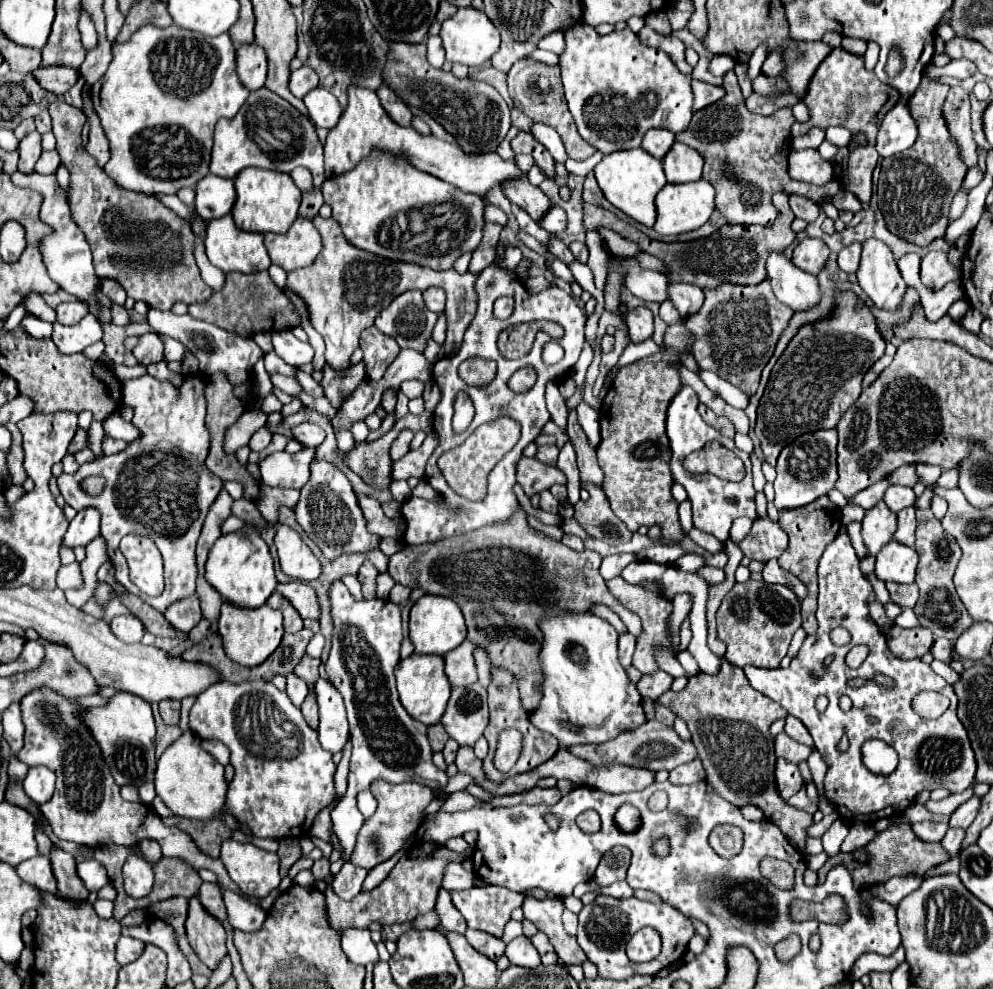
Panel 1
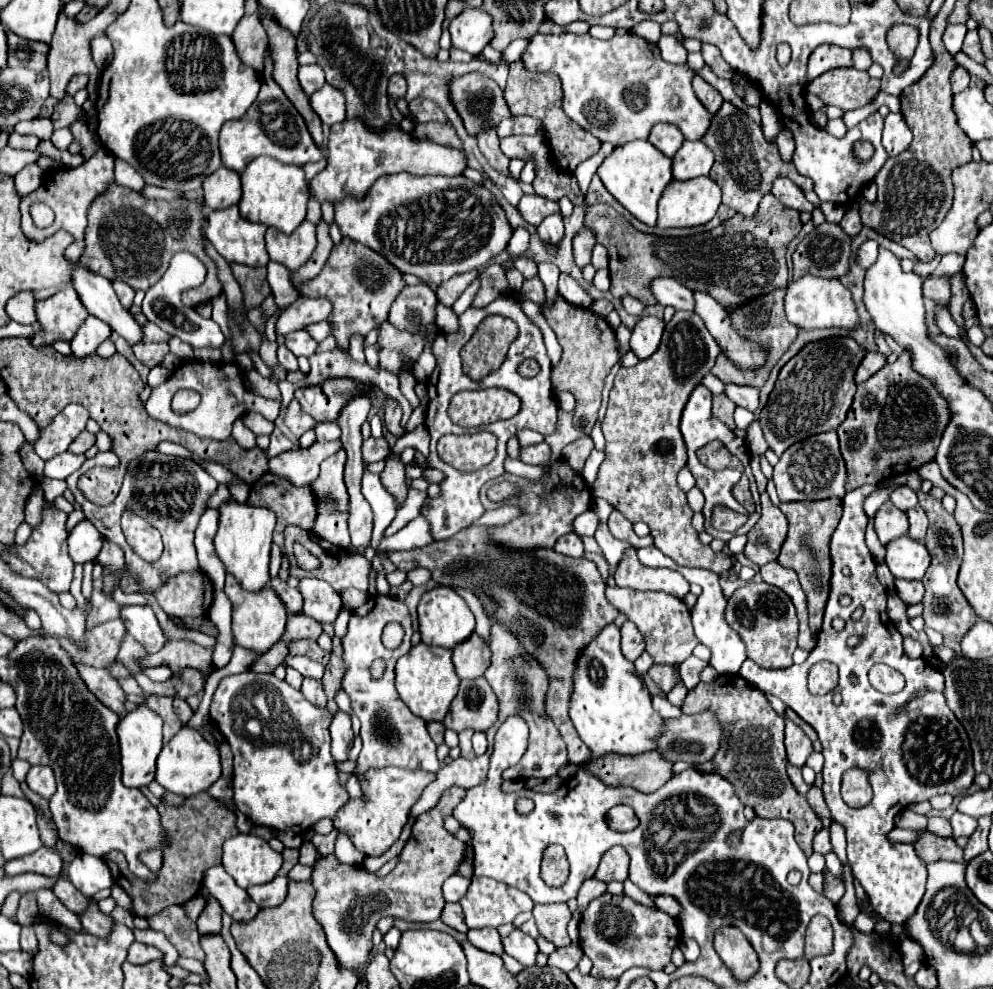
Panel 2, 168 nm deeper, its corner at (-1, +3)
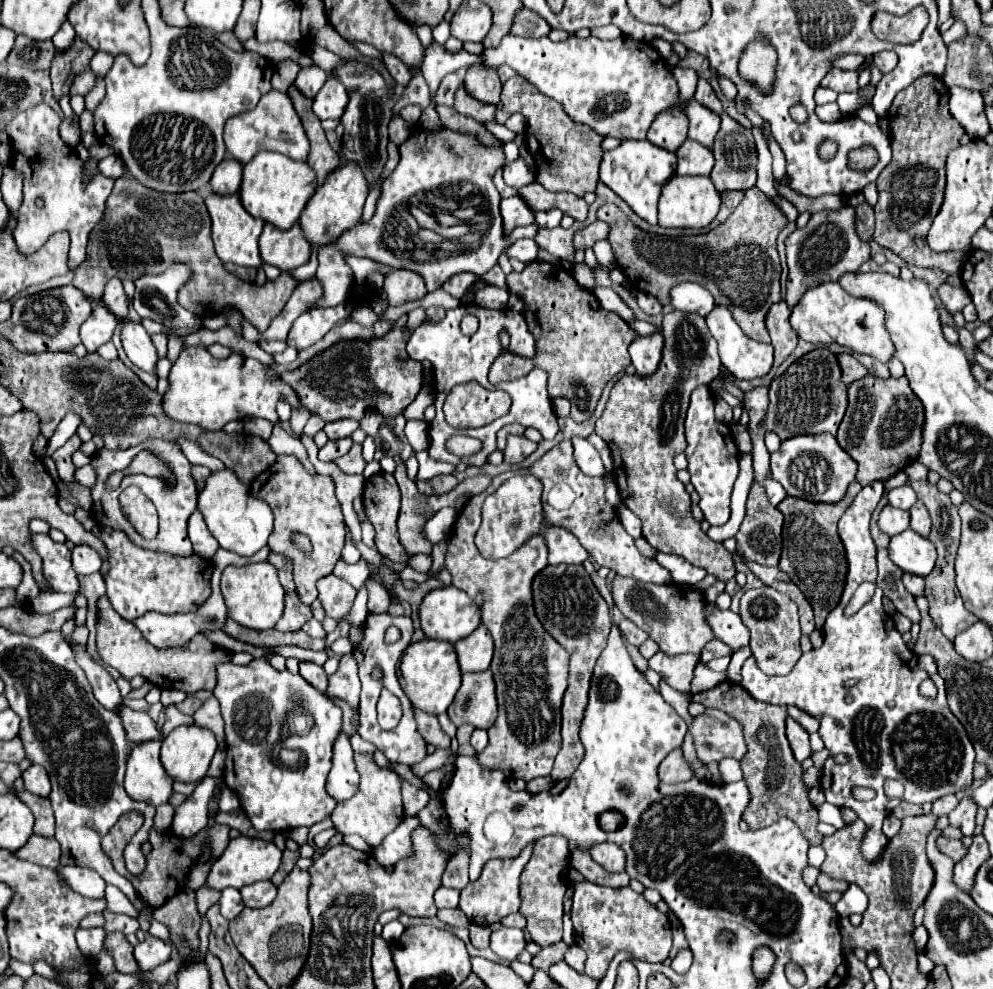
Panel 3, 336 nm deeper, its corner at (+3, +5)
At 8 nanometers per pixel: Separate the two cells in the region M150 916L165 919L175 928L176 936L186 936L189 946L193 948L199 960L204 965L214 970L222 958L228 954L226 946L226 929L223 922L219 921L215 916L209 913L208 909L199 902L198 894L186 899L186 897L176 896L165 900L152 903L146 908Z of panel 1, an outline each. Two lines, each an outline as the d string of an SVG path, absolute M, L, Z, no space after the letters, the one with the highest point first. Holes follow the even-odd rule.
M198 894L188 900L188 917L185 923L186 939L199 960L214 970L228 954L226 929L223 922L209 913L199 902Z
M176 896L152 903L146 908L150 916L165 919L175 928L176 936L186 934L185 923L188 917L188 900Z

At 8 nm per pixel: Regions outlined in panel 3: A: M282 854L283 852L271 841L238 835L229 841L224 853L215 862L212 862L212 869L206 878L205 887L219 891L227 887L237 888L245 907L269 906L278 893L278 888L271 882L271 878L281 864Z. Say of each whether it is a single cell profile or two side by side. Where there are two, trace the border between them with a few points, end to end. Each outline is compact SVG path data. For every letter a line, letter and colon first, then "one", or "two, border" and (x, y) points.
A: two, border (270, 880), (258, 880), (243, 885), (239, 889)

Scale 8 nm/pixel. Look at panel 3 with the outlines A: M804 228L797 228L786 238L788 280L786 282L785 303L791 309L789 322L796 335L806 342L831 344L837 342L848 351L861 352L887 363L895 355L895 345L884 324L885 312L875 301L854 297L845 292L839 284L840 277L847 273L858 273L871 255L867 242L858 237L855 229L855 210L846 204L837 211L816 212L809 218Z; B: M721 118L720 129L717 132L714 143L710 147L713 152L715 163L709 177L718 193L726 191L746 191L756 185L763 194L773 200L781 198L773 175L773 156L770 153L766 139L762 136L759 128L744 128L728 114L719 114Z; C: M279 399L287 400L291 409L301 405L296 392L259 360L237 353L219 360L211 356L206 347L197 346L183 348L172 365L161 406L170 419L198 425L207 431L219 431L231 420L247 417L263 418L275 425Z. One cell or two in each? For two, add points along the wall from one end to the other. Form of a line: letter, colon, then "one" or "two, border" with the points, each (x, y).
A: two, border (838, 281), (831, 280), (811, 286), (791, 309)
B: two, border (752, 129), (751, 132), (756, 149), (756, 184)
C: one

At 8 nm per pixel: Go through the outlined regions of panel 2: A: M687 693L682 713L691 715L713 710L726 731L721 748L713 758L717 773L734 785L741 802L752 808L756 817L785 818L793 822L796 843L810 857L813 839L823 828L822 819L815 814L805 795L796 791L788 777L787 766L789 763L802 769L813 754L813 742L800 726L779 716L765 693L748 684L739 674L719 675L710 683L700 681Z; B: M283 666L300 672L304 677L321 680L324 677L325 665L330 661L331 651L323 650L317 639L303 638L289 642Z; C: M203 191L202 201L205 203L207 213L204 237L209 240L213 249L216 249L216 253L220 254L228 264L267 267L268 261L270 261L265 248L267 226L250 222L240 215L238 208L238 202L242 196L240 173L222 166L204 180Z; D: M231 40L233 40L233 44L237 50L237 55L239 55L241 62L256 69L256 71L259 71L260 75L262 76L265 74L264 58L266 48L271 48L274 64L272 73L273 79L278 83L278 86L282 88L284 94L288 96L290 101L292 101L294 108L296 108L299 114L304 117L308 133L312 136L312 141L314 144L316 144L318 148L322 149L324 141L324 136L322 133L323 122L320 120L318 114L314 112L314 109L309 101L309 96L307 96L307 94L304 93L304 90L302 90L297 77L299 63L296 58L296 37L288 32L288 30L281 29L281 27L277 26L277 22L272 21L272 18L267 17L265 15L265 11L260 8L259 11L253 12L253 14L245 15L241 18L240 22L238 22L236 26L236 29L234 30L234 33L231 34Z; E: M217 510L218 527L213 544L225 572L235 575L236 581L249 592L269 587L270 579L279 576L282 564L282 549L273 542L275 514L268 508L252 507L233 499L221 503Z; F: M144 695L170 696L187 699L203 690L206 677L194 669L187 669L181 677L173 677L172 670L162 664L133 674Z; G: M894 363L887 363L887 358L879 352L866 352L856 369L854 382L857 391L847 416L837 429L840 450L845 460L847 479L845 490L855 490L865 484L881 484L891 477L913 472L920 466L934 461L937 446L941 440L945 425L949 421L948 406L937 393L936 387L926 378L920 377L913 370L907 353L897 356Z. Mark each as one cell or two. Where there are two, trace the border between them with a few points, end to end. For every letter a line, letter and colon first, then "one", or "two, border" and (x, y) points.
A: two, border (785, 719), (784, 747), (789, 762)
B: two, border (288, 653), (302, 654), (324, 665)
C: two, border (237, 205), (233, 204), (220, 209), (206, 210)
D: two, border (259, 11), (261, 24), (265, 30), (269, 46)
E: two, border (273, 542), (269, 547), (270, 553), (267, 563), (268, 572), (271, 577)
F: two, border (141, 671), (157, 682), (165, 681), (172, 676)
G: two, border (887, 363), (872, 375), (857, 385)

